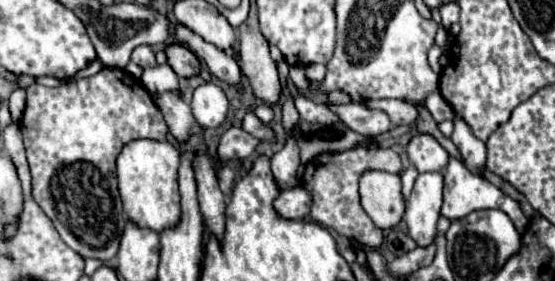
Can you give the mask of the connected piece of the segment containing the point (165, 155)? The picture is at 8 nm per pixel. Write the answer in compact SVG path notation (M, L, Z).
M131 140L123 146L117 158L117 180L119 194L123 200L123 210L129 220L141 228L151 228L161 232L179 222L179 192L177 192L177 168L179 150L163 140Z

